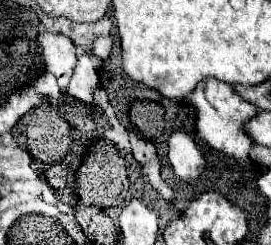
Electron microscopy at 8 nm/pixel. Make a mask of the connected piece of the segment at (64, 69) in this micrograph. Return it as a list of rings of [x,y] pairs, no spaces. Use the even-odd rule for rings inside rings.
[[[41,32],[39,46],[43,48],[43,60],[45,60],[47,72],[55,74],[59,88],[65,90],[69,86],[69,78],[71,78],[75,64],[77,64],[75,44],[63,34]]]

